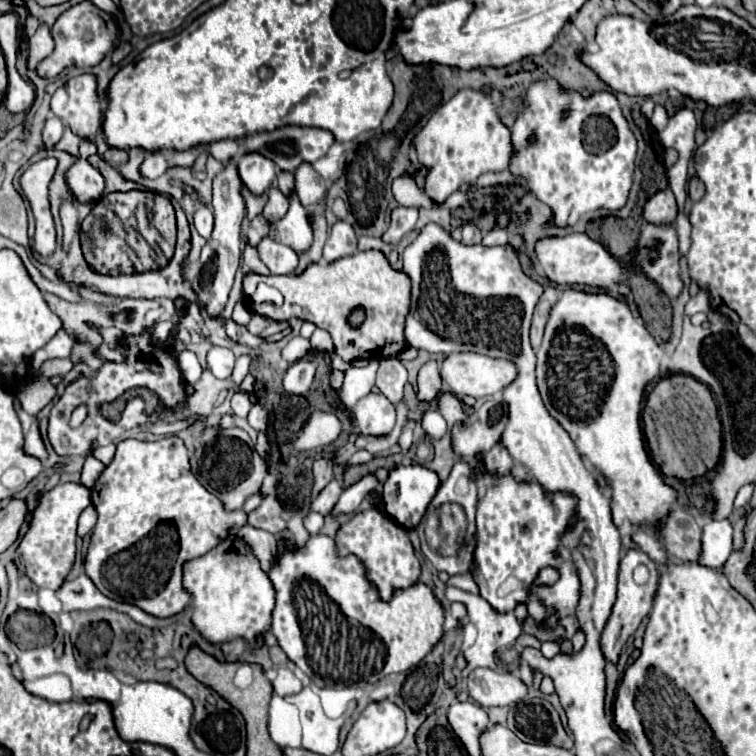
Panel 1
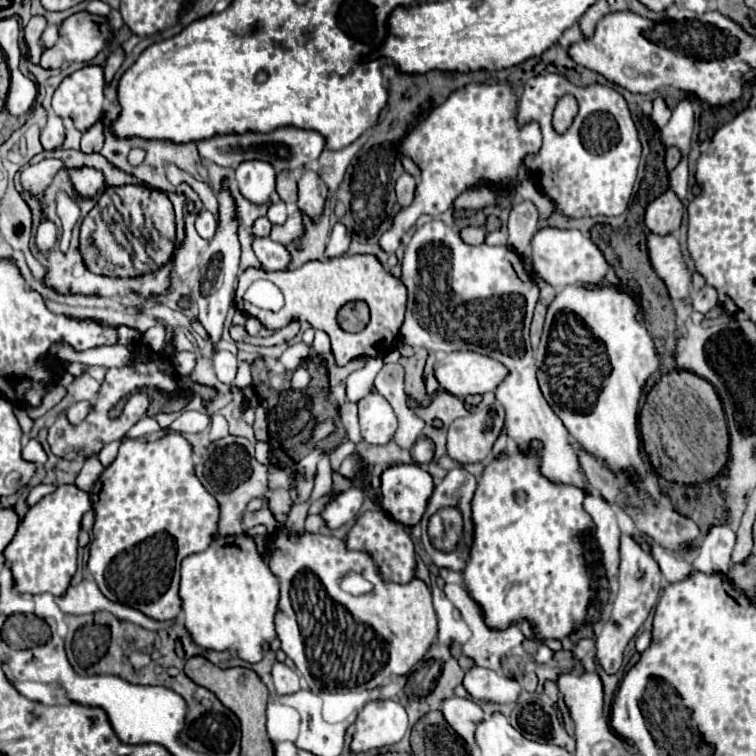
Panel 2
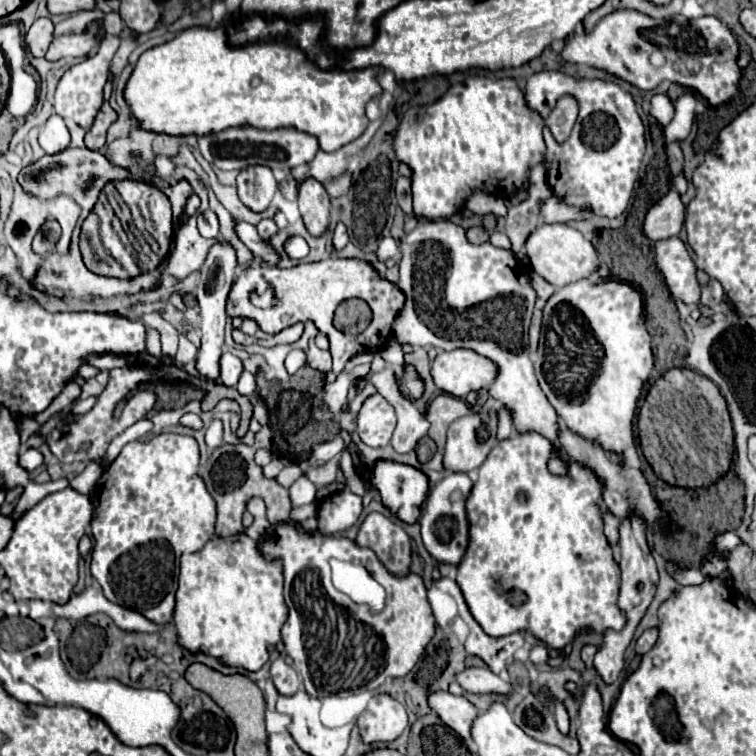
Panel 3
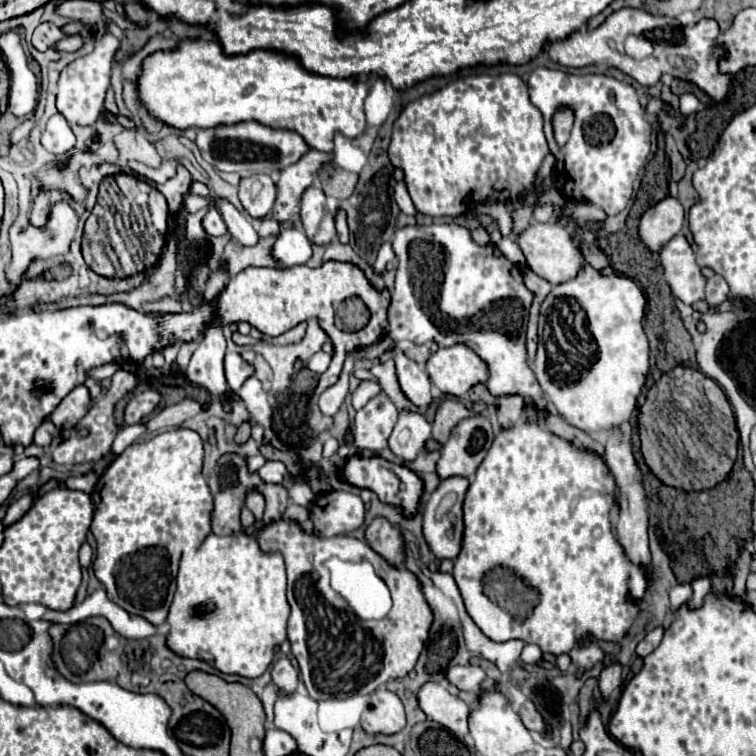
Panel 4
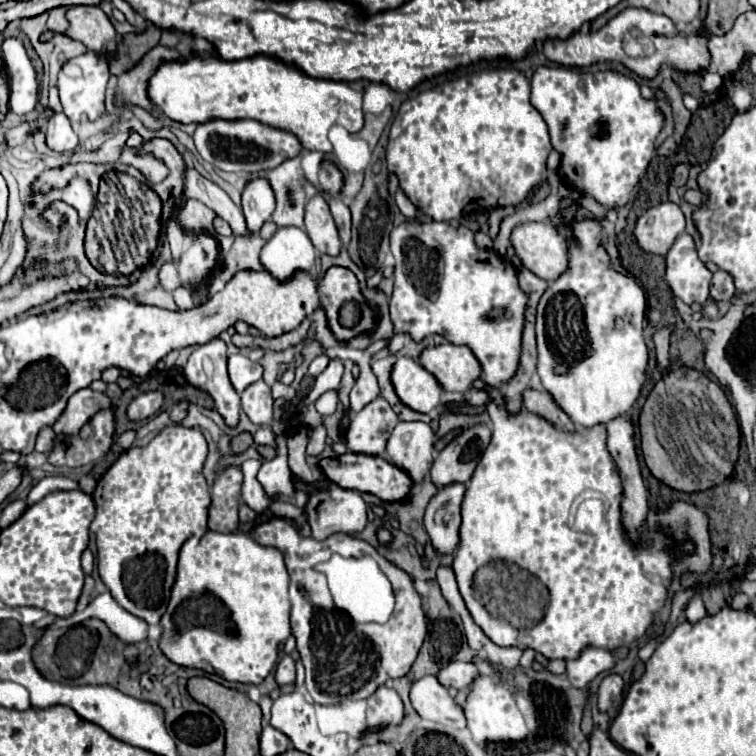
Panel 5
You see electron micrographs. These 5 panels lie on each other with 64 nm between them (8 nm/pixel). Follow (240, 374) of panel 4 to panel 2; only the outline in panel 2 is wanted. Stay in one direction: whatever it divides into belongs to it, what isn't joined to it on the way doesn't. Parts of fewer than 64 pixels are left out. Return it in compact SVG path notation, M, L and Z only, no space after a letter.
M226 350L214 352L212 364L214 364L216 376L218 376L220 382L224 382L224 384L232 384L234 382L236 368L238 368L238 360L236 360L236 356L232 352L226 352Z

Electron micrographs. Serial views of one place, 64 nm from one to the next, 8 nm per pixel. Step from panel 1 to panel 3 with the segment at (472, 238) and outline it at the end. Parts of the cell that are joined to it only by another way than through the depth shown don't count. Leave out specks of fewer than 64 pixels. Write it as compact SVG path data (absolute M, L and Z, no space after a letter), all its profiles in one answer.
M480 226L480 228L468 228L466 230L466 236L468 236L468 240L472 242L472 244L484 244L484 242L488 242L488 238L490 238L490 234Z

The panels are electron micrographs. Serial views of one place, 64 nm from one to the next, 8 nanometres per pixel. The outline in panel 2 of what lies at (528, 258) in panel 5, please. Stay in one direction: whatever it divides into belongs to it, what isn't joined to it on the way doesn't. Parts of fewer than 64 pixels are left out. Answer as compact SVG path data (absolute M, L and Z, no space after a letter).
M540 228L532 238L532 266L534 272L544 278L554 288L564 288L570 284L600 284L604 278L608 264L598 250L598 246L580 234L580 230L564 230L564 228Z

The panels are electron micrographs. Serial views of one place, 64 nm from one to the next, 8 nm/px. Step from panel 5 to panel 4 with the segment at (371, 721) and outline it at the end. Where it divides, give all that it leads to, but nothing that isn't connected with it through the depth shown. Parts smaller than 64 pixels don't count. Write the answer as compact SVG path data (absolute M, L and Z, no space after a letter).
M386 686L370 694L370 704L362 714L362 726L370 734L394 734L406 724L404 704Z

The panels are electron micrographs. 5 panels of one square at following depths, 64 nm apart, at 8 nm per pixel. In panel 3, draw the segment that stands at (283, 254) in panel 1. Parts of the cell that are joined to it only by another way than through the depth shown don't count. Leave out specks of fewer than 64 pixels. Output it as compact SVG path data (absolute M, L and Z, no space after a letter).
M234 218L234 232L236 236L246 244L246 248L250 248L254 254L262 256L262 260L270 266L274 266L278 262L278 254L274 254L274 250L270 250L270 246L266 244L266 240L260 238L260 234L256 232L256 226L236 220Z

